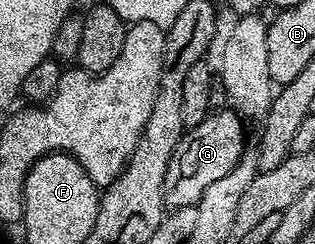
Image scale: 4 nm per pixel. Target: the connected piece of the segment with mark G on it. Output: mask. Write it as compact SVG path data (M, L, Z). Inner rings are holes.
M225 108L209 113L202 124L185 129L166 168L165 207L195 206L210 184L218 184L218 180L222 180L222 176L226 176L226 172L238 164L246 149L243 124L241 115L231 108Z

